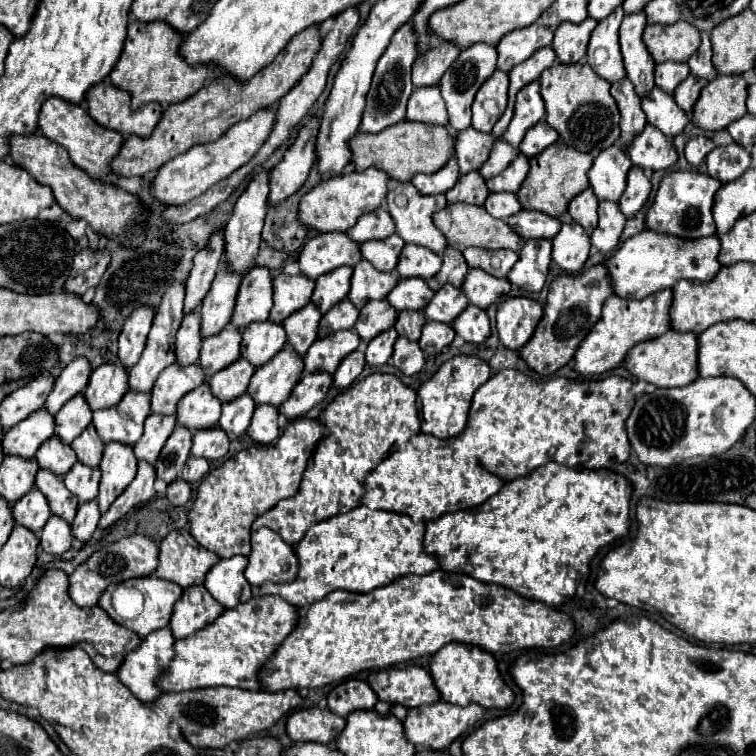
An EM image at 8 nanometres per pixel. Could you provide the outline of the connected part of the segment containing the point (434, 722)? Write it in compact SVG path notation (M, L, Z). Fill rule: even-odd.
M434 702L434 704L422 704L418 708L410 708L408 716L404 720L404 732L408 742L416 746L424 746L428 750L446 750L452 740L462 736L470 726L474 726L482 716L484 708L478 708L478 704L468 704L466 708L458 708L456 704L446 704L446 702Z

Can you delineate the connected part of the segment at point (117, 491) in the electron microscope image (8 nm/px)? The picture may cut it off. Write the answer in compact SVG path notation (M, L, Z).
M108 444L104 448L104 456L100 462L102 478L100 478L100 494L98 494L98 504L102 514L134 480L136 464L138 460L134 458L134 452L130 446Z

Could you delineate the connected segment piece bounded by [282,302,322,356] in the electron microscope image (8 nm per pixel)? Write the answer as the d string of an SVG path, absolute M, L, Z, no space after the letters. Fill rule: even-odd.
M310 302L304 308L300 308L298 312L290 314L282 322L282 326L286 330L286 336L288 336L288 344L296 350L298 356L304 356L306 350L310 348L310 344L316 340L320 318L322 318L322 314Z

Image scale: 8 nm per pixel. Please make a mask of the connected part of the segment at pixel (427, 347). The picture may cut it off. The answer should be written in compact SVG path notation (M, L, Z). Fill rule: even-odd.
M437 321L426 322L422 328L422 338L418 344L426 354L434 356L434 354L442 352L442 348L450 346L454 336L456 336L456 332L450 324Z

